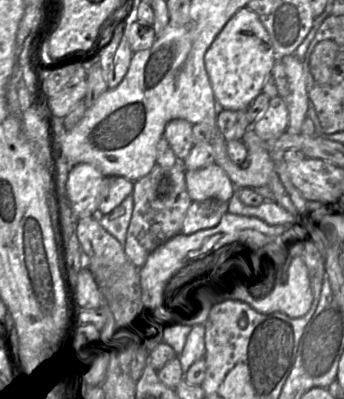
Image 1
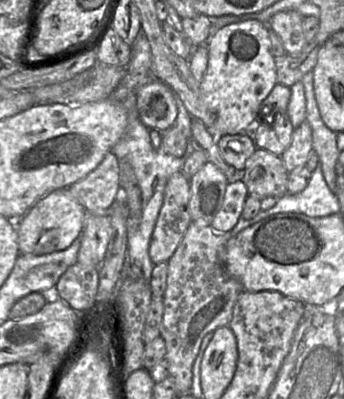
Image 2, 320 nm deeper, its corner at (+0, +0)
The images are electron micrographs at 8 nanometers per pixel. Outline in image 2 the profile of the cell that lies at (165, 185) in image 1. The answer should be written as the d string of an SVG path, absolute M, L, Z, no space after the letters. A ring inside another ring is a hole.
M182 171L174 173L166 183L163 204L149 245L149 256L154 264L167 262L171 258L192 222L190 196L190 179Z

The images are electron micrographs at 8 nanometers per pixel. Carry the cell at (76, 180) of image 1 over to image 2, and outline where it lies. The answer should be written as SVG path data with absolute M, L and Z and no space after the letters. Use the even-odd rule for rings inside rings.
M68 188L42 197L20 219L14 220L20 254L44 255L67 249L82 234L87 211Z

